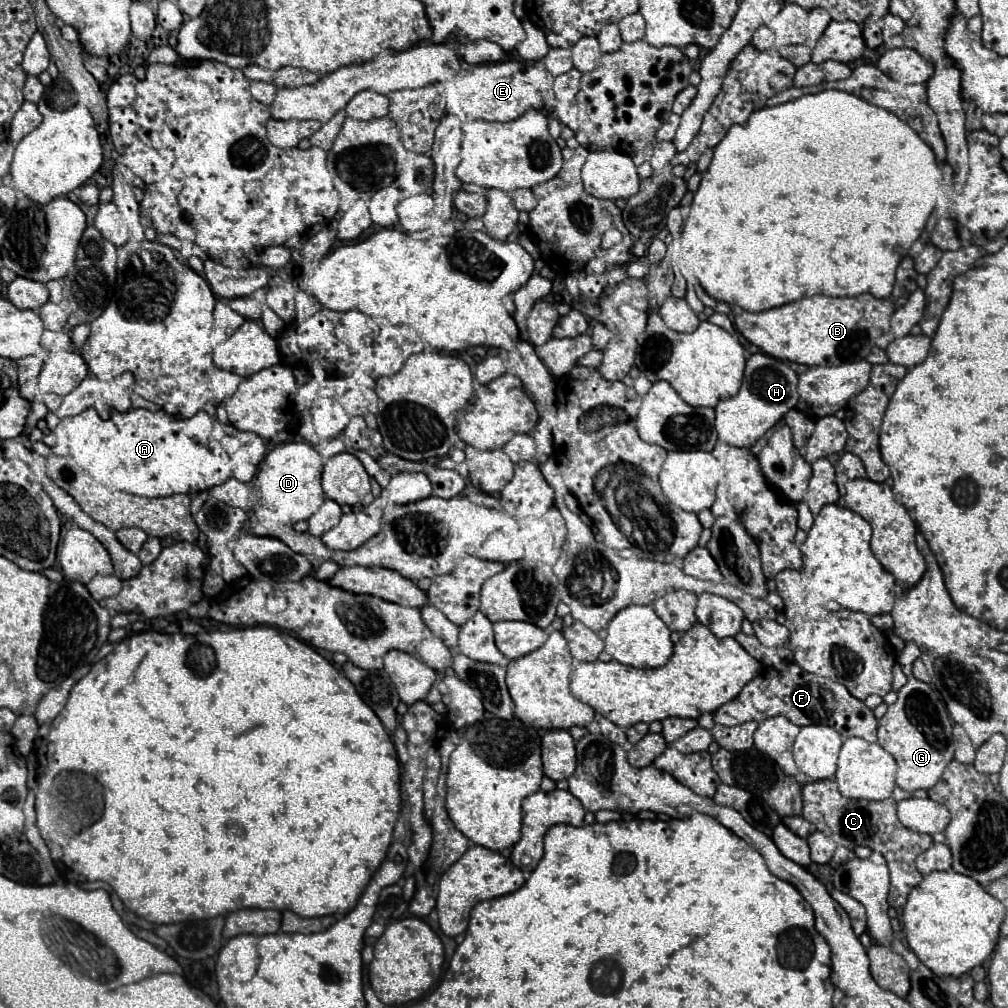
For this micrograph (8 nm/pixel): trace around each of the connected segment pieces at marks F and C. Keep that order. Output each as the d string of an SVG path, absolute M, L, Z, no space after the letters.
M789 662L785 670L773 670L767 674L759 674L755 680L751 680L741 696L737 700L731 700L723 704L719 710L713 712L713 718L717 724L723 726L737 726L749 720L763 722L773 716L785 716L797 726L807 724L827 724L841 732L843 738L857 736L865 738L869 742L877 742L877 718L875 714L855 696L849 694L849 690L843 684L831 682L827 678L807 674L797 664Z
M813 780L813 782L805 784L803 798L805 798L803 816L809 822L813 822L819 832L827 834L839 846L843 846L847 850L851 850L855 846L867 846L885 856L889 870L891 870L891 878L893 878L889 904L895 910L901 910L909 898L909 892L923 880L923 874L915 868L915 858L933 844L933 838L929 834L919 834L919 832L905 828L897 820L897 814L895 814L897 802L893 798L881 800L881 802L851 800L839 792L835 780Z

